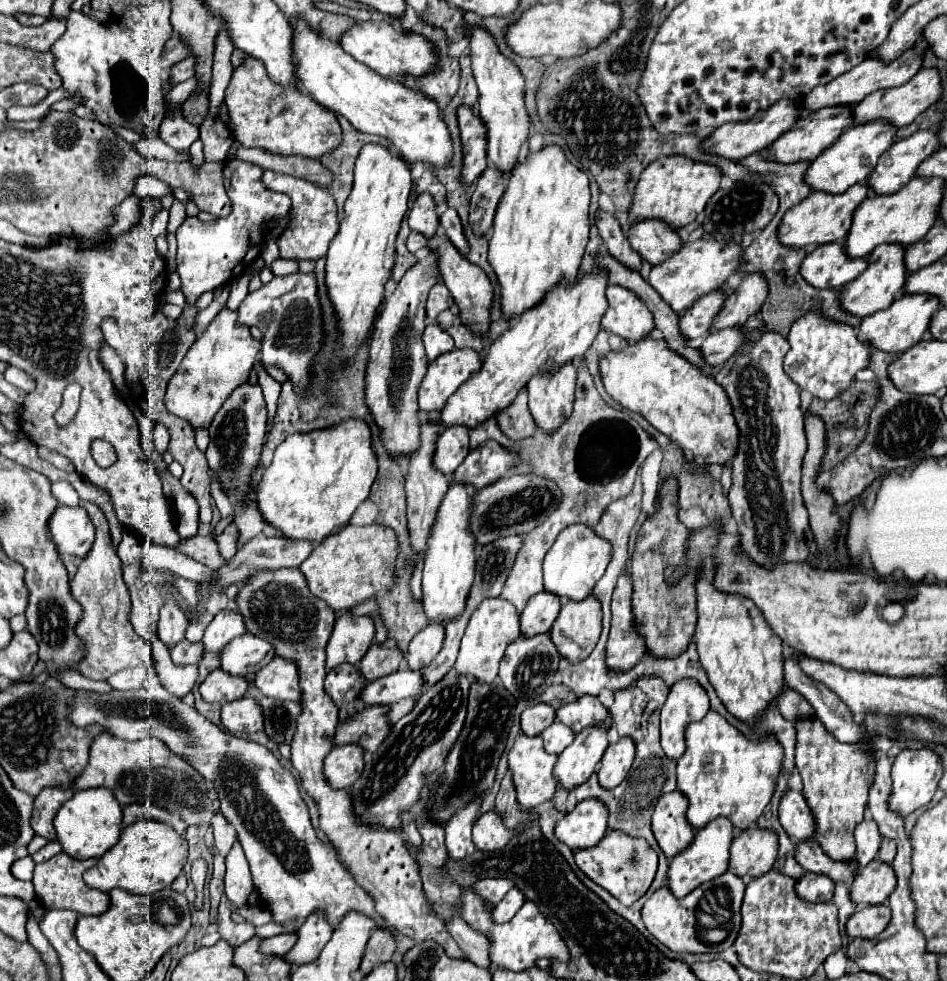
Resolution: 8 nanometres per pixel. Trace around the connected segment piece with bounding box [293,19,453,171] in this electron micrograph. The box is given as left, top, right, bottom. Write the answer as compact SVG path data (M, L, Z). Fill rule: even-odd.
M301 19L293 25L295 35L295 65L301 87L329 111L343 115L355 129L389 139L395 149L409 161L429 163L433 171L447 169L453 159L453 141L447 123L433 99L413 91L401 81L381 77L367 65L347 55L341 45L321 39Z

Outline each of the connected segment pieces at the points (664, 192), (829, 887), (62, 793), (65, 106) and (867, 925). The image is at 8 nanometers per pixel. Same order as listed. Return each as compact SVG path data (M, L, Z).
M685 155L661 157L643 171L635 189L635 199L629 209L629 221L635 223L641 219L655 217L669 223L673 229L689 225L705 209L711 195L719 189L721 179L723 179L723 173L717 165L693 161Z
M805 873L801 881L797 879L799 897L805 899L805 901L811 901L811 903L831 901L833 899L833 889L835 889L835 883L827 875Z
M45 787L37 797L33 805L33 817L31 825L37 835L43 835L47 839L55 839L55 827L53 817L57 815L59 807L75 795L73 787Z
M83 98L61 100L51 106L51 109L48 111L47 115L49 115L52 111L72 112L76 107L81 106L82 104Z
M865 905L847 921L849 937L873 939L877 937L891 921L891 909L887 905Z

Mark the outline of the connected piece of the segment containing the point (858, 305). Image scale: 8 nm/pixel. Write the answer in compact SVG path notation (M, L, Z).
M887 243L887 247L875 247L875 251L871 251L871 255L867 257L869 267L863 271L863 275L859 275L855 281L843 287L841 305L857 317L867 317L875 311L887 309L899 297L899 293L903 293L907 281L907 269L903 257L905 247L901 243Z

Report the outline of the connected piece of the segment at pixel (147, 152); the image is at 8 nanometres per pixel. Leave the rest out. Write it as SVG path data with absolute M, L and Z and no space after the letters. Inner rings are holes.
M142 139L136 143L133 143L135 150L146 159L149 157L157 157L157 159L165 159L165 161L175 161L175 163L181 163L181 161L191 161L191 155L189 153L183 153L183 151L177 151L177 149L171 149L169 145L165 145L161 139Z

